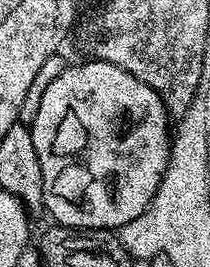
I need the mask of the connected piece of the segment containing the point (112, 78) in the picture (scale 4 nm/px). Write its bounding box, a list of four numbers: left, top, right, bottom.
[31,60,171,231]

